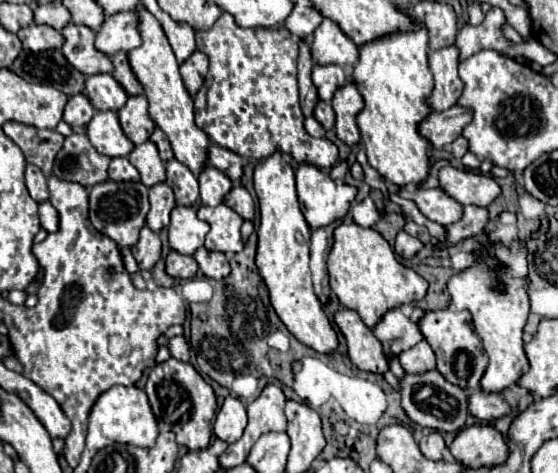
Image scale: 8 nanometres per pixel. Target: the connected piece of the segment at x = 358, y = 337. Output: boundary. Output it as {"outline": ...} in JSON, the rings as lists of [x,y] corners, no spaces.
{"outline":[[[339,310],[335,322],[347,340],[347,352],[351,362],[365,372],[385,374],[389,370],[389,354],[353,310]]]}

